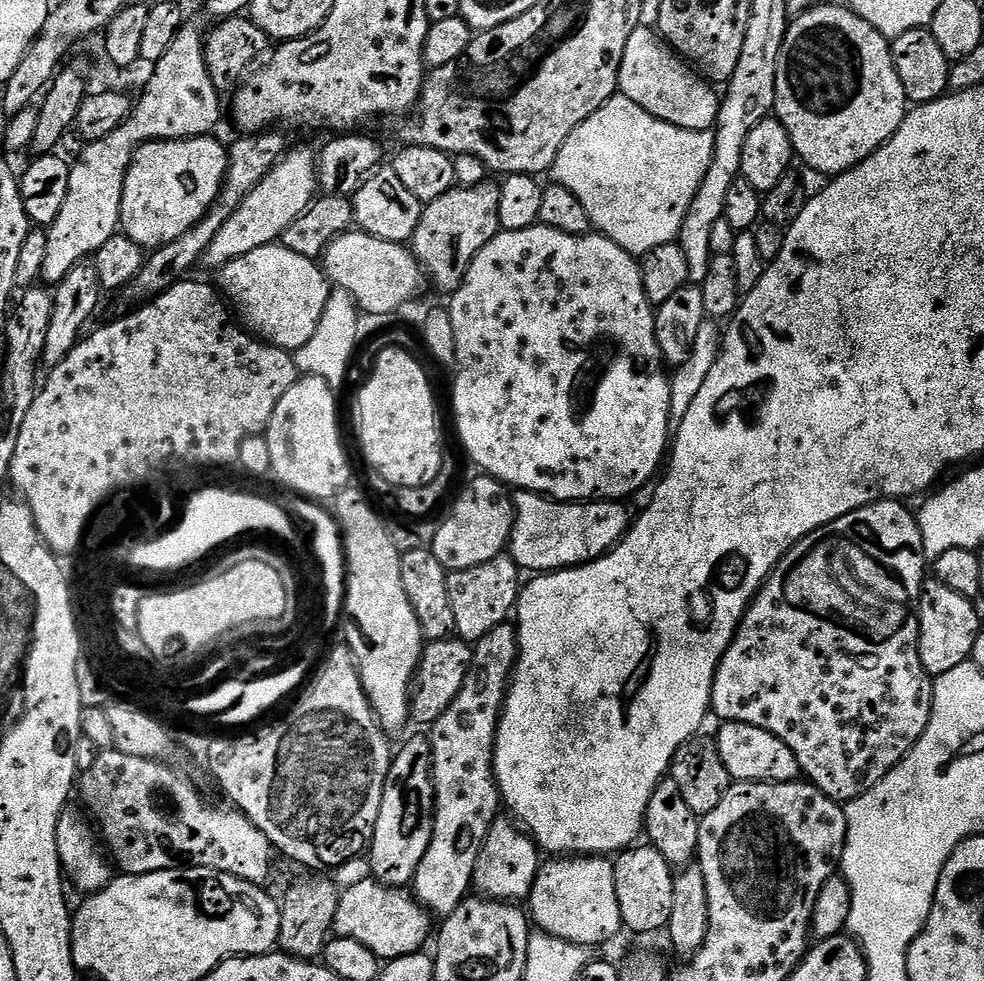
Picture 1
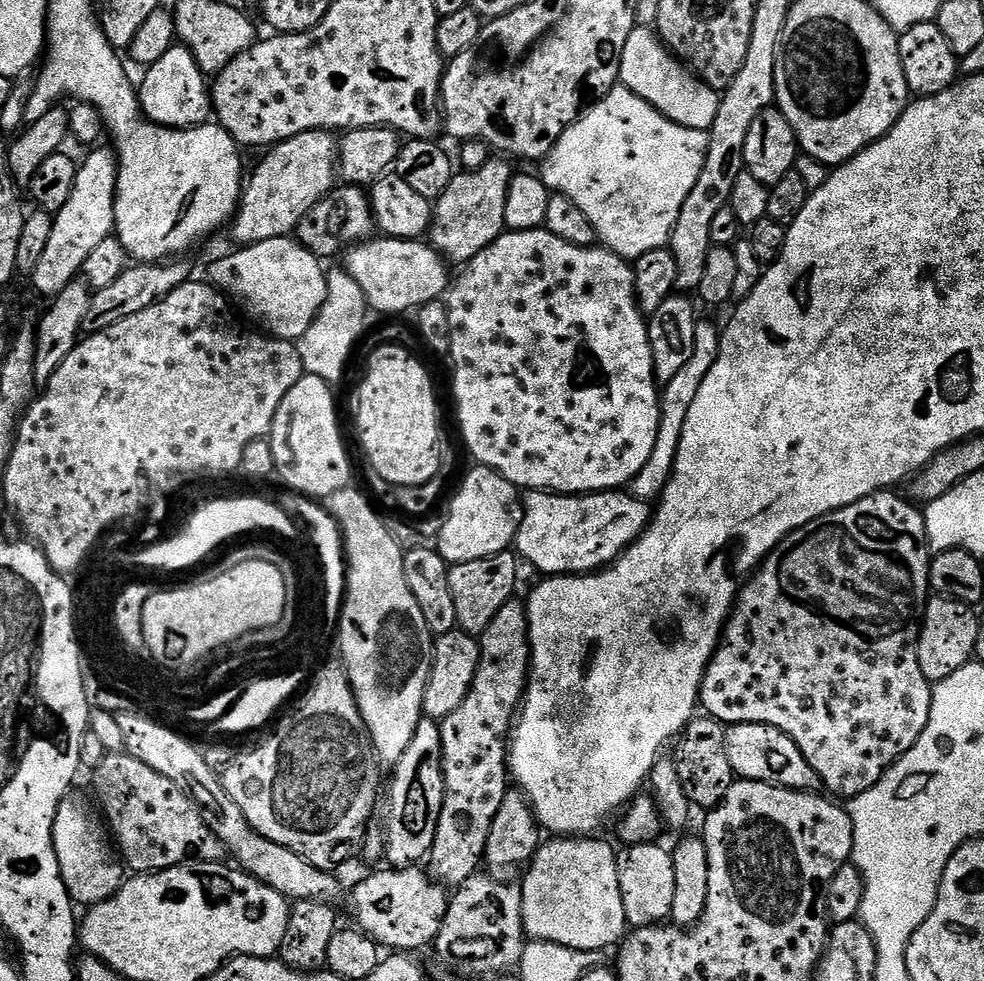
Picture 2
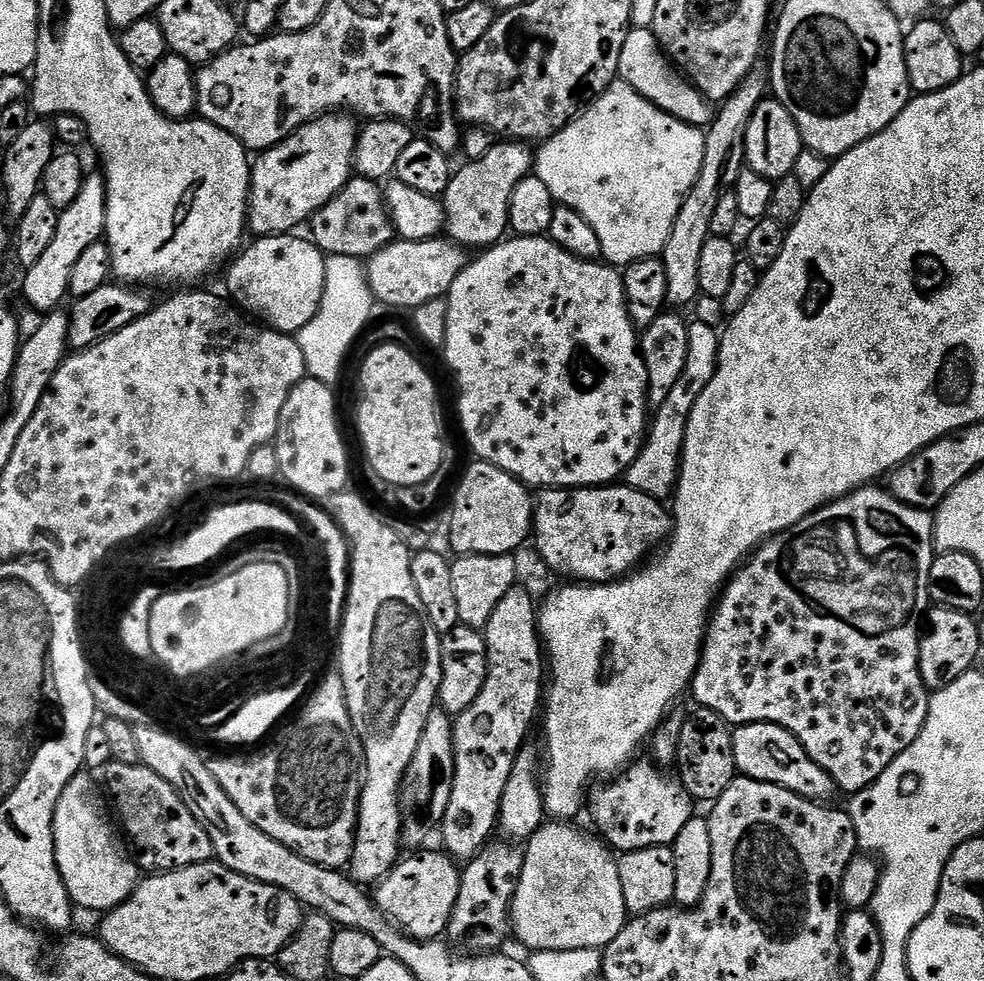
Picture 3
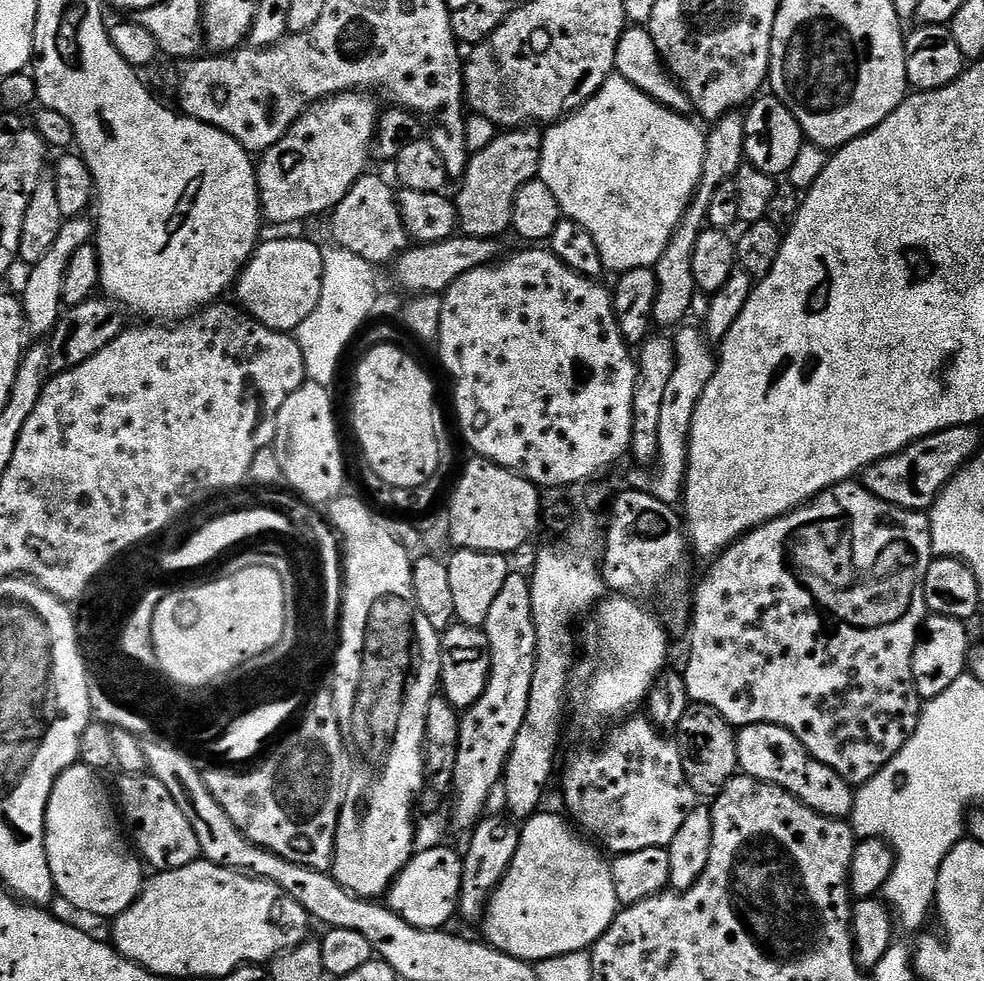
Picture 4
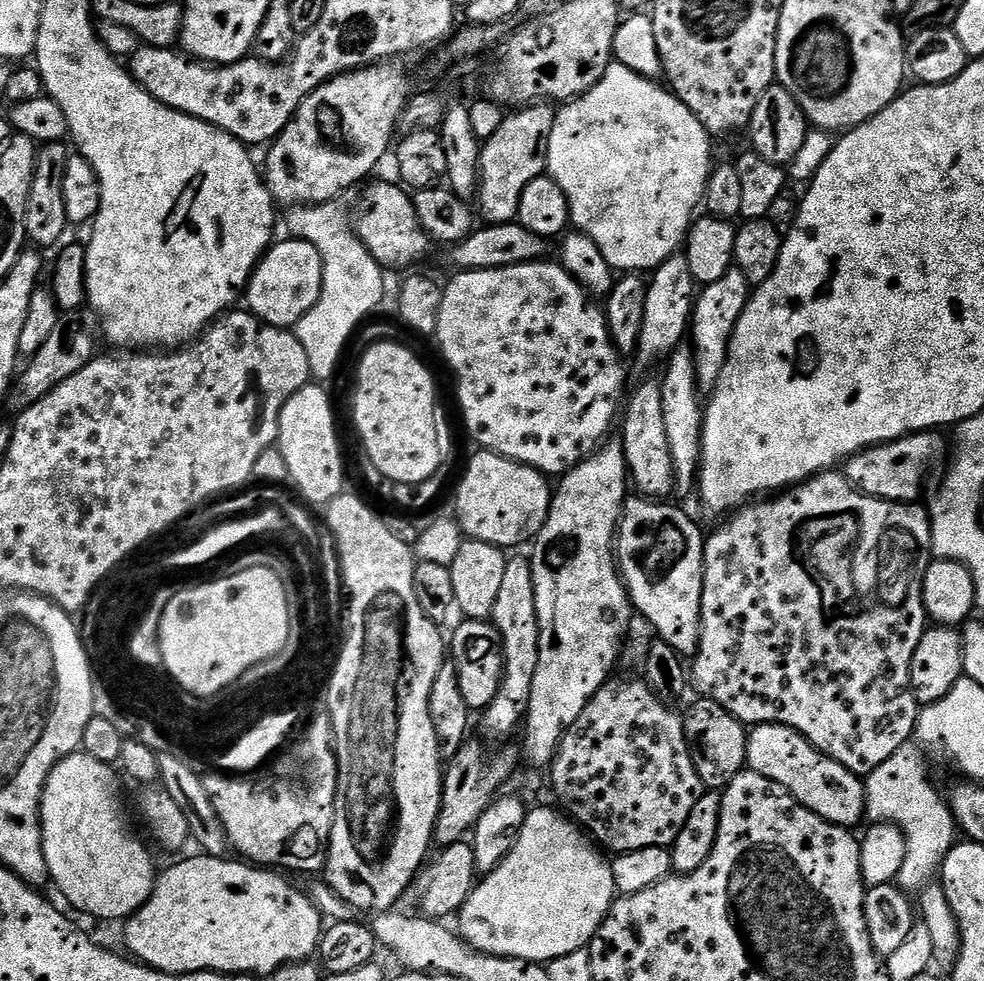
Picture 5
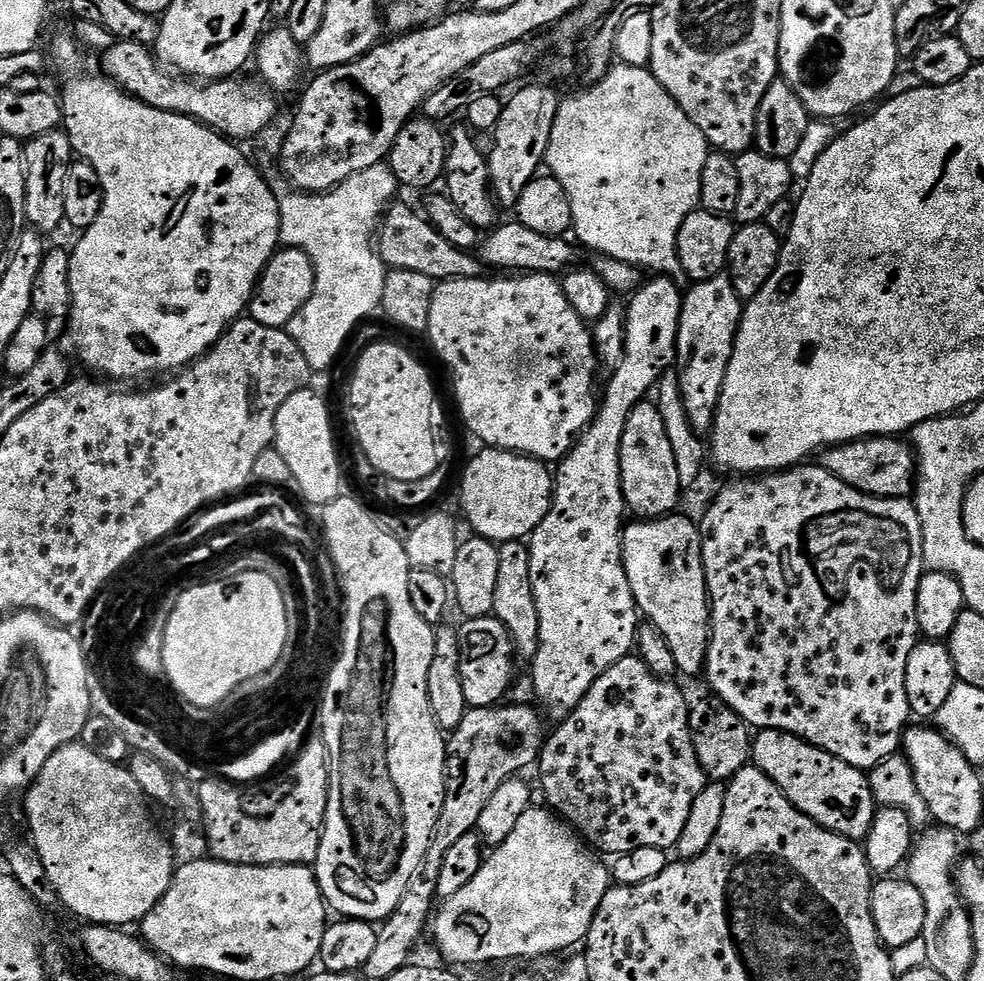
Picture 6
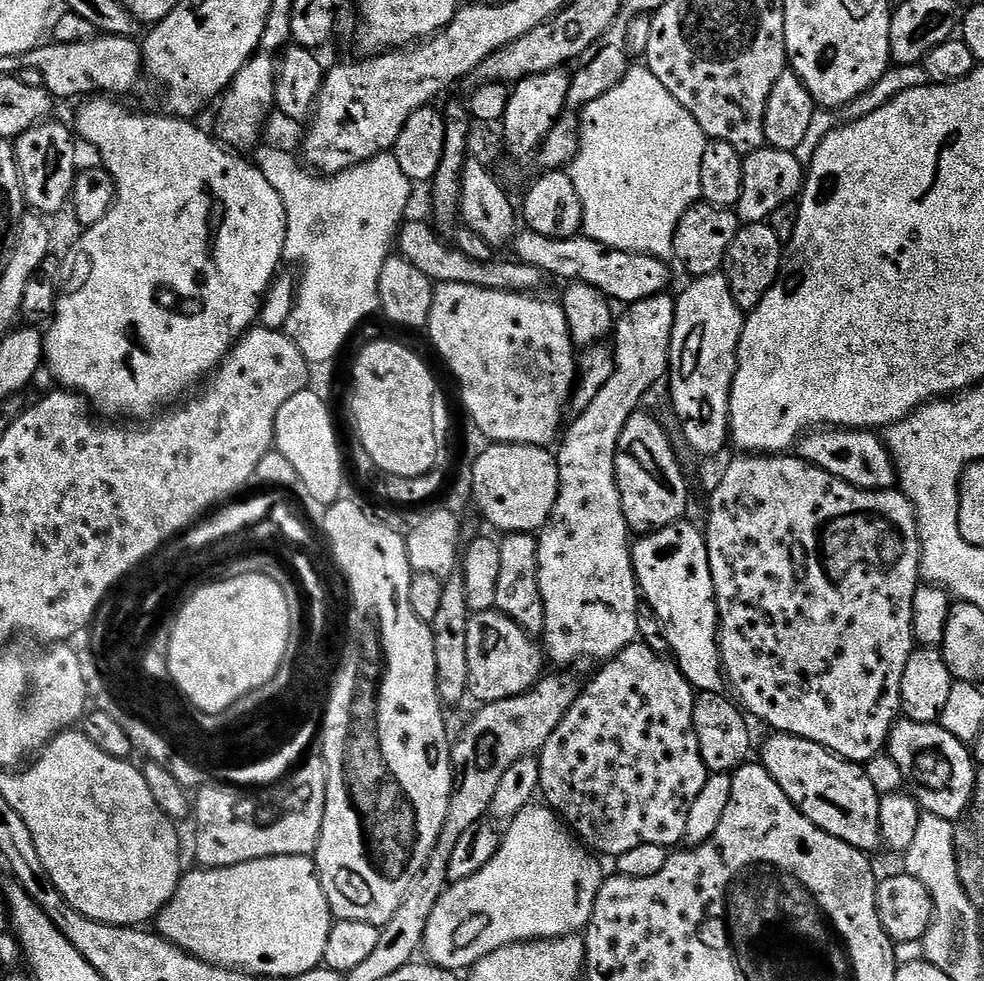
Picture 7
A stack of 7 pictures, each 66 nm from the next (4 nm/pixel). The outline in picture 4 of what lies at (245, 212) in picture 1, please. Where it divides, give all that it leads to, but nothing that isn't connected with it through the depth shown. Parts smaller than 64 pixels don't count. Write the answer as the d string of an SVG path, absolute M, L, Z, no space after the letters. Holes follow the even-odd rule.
M364 90L340 92L312 104L296 121L294 126L274 146L270 146L258 160L256 185L260 191L260 211L263 219L272 224L296 224L311 216L331 213L346 198L352 183L365 175L368 156L373 155L376 124L381 109L376 109L375 95Z

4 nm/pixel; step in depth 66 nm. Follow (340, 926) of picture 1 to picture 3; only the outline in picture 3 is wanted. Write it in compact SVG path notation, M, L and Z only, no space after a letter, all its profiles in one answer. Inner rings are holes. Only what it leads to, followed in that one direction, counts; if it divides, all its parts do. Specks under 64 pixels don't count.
M443 850L423 852L412 854L409 860L401 859L388 871L388 875L375 885L374 903L405 936L416 940L438 940L447 933L450 914L454 914L454 902L458 902L461 869Z

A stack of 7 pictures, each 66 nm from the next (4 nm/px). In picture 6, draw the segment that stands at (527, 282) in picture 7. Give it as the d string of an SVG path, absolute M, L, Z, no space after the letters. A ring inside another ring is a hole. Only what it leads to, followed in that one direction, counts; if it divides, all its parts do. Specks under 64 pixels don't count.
M393 203L389 207L388 211L384 213L384 219L378 229L378 251L389 269L414 270L414 274L426 274L426 278L430 278L433 282L441 280L478 280L485 275L486 268L479 255L454 246L454 242L450 242L444 237L444 233L438 231L430 223L427 215L420 213L419 216L410 205L400 203Z

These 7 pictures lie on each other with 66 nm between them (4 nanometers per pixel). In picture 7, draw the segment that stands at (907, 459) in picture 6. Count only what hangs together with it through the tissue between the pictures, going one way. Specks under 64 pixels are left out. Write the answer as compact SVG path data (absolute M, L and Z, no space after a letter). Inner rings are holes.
M821 426L805 432L795 445L794 452L807 464L818 466L826 470L826 474L834 474L834 478L842 478L842 482L867 492L892 490L898 484L896 464L888 452L888 446L872 430Z

